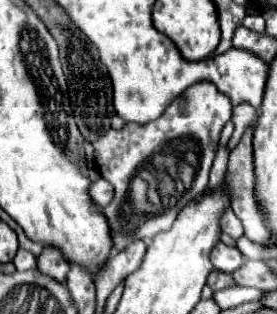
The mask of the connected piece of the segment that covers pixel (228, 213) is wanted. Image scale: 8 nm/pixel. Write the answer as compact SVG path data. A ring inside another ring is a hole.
M226 208L226 210L222 212L220 228L222 228L222 232L230 234L234 240L236 240L236 238L240 238L240 236L244 234L244 230L242 230L242 222L236 218L236 214L234 214L230 208Z

